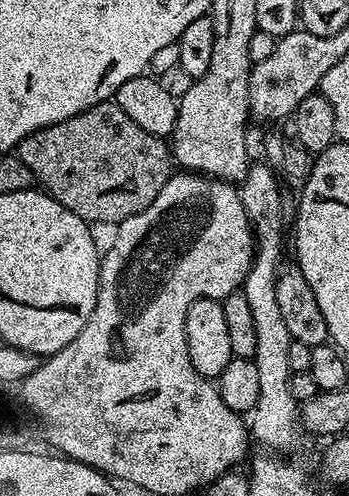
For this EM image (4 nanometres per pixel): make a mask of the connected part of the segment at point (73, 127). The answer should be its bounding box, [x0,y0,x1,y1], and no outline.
[16,101,172,225]

